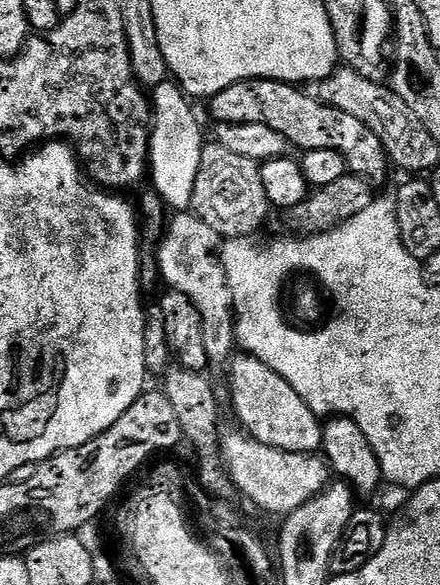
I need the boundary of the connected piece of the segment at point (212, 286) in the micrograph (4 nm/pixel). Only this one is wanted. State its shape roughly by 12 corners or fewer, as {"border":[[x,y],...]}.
{"border":[[194,212],[168,220],[159,273],[201,311],[205,351],[237,349],[221,238]]}

